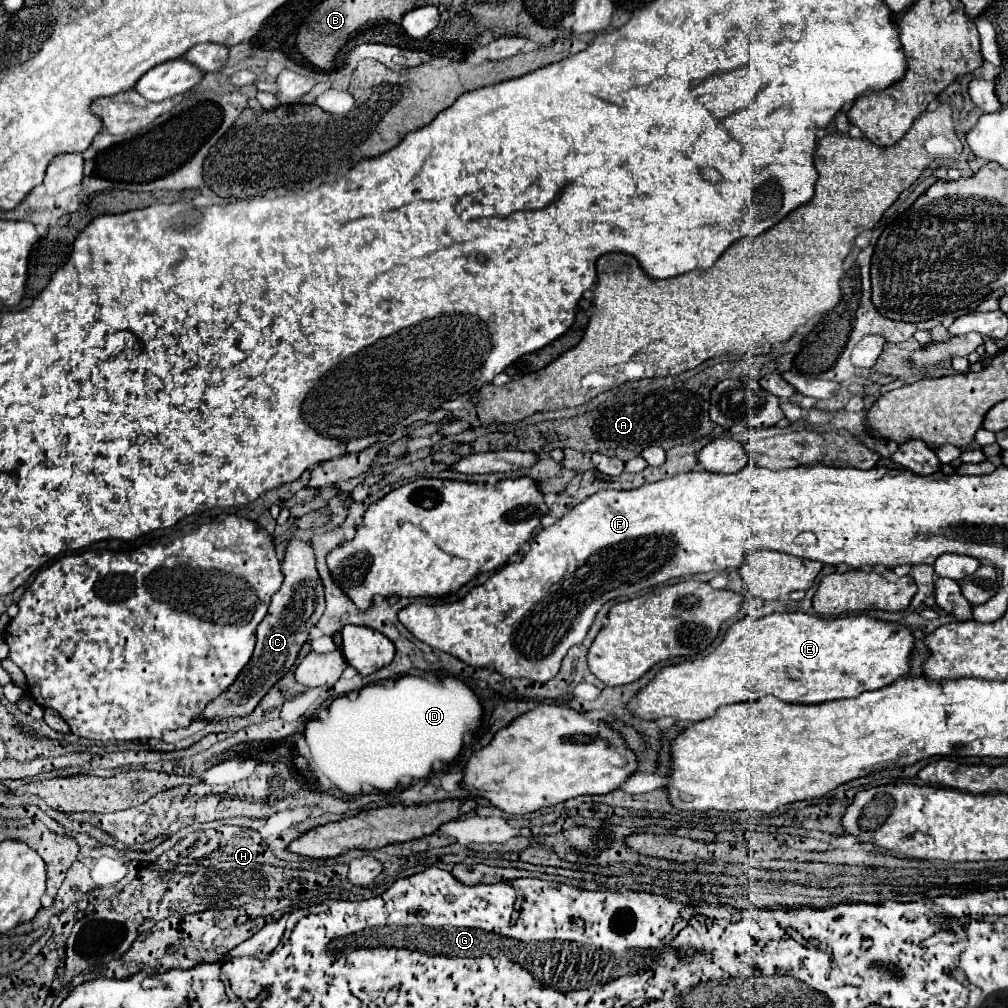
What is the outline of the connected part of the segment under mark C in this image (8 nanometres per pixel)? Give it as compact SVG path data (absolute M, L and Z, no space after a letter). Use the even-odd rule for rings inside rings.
M291 540L285 552L285 560L281 564L281 572L285 576L283 586L279 592L271 596L271 604L267 610L267 616L263 622L257 626L257 644L255 652L249 660L249 664L241 670L237 680L217 696L217 700L211 700L201 712L201 720L227 720L227 718L237 718L237 716L249 716L253 708L259 704L261 696L269 692L285 672L295 664L297 654L301 646L305 644L309 636L309 628L315 626L319 616L325 610L325 596L323 596L323 584L315 568L315 554L313 546L301 540Z

